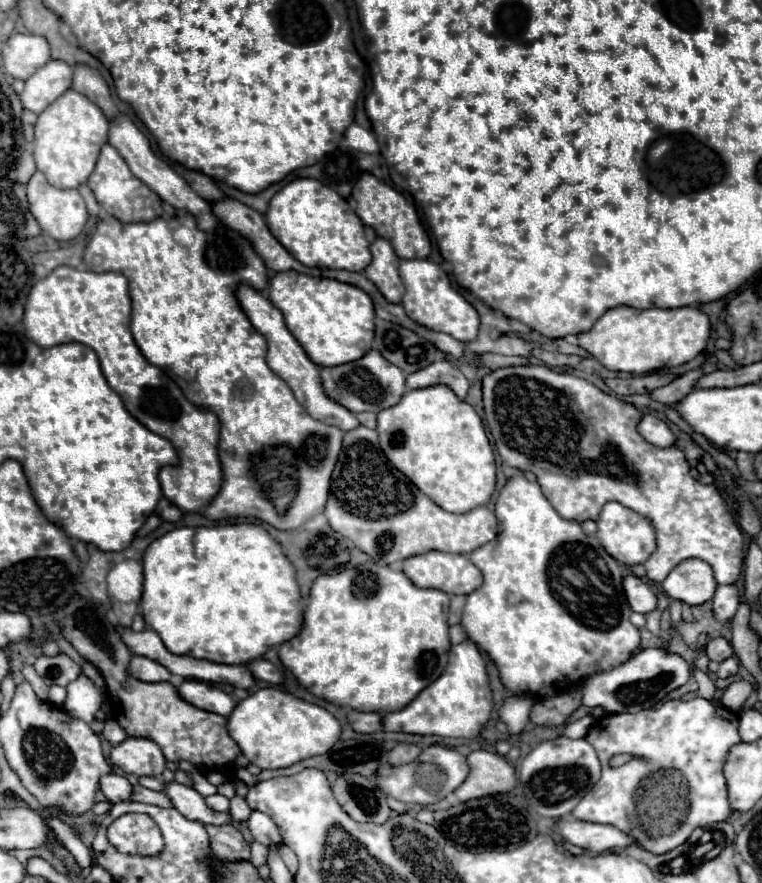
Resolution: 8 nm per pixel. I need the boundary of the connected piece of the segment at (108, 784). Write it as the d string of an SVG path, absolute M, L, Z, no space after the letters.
M106 774L100 778L100 790L106 796L106 800L110 802L122 802L122 800L130 800L132 794L132 784L120 776L120 774Z

